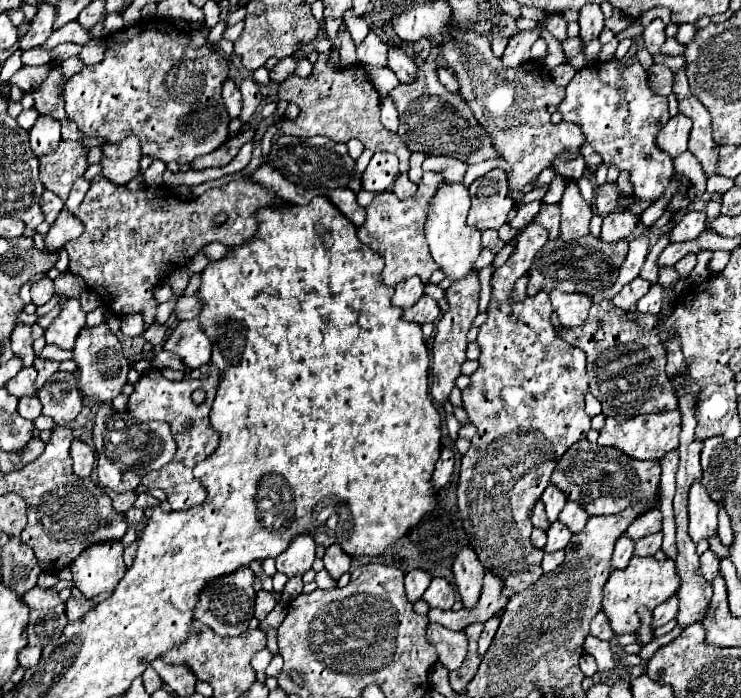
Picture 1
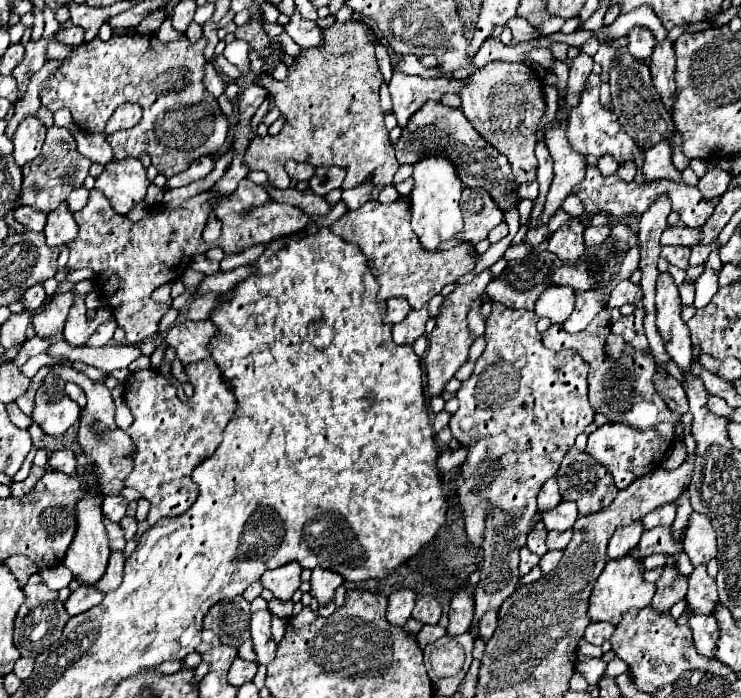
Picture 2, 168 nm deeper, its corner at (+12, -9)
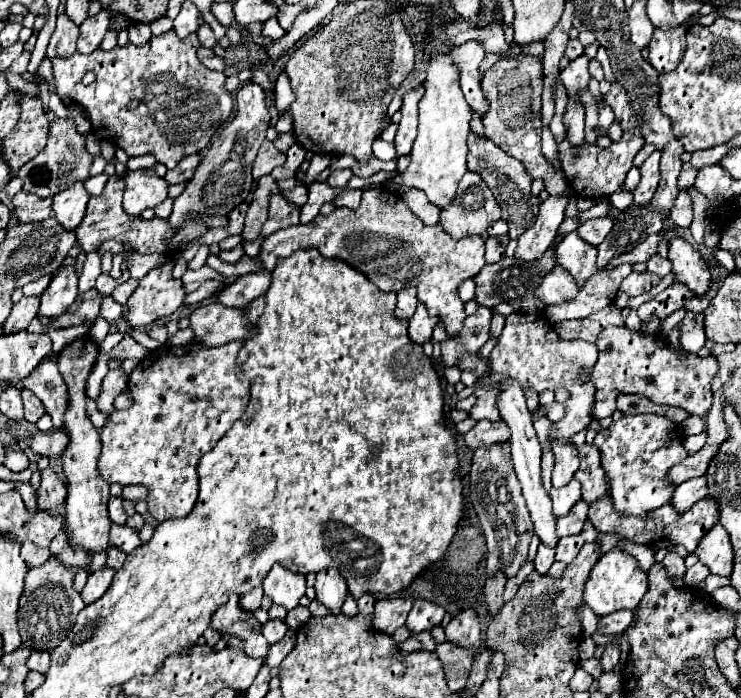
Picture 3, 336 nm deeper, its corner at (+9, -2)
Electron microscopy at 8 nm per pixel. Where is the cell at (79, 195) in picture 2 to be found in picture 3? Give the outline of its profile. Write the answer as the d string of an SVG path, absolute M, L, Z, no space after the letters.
M107 174L91 176L91 178L87 178L87 182L85 182L85 190L89 192L89 196L99 196L99 194L103 192L103 188L105 188L107 180L109 180L109 176L107 176Z

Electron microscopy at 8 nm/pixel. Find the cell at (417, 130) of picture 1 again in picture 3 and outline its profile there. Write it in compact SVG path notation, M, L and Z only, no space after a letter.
M475 132L469 134L467 138L467 146L469 146L469 158L467 158L467 170L471 172L479 172L479 176L483 180L487 180L487 186L491 188L491 192L495 194L501 212L503 212L503 220L507 220L509 224L509 238L519 238L533 222L535 222L535 214L539 210L539 200L531 196L531 178L525 170L525 166L515 160L513 156L509 156L503 148L499 148L497 144L493 144L489 138L477 136Z

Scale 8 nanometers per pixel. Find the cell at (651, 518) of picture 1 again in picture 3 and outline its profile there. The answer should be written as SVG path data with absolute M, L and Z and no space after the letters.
M705 476L701 478L691 478L683 484L679 484L673 492L673 498L671 498L671 506L677 510L677 512L683 512L687 508L691 508L695 502L703 500L707 496L707 480Z

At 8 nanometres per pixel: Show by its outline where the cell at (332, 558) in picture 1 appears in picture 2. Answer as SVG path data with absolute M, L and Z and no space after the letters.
M316 567L312 571L312 579L310 579L310 595L318 601L320 607L324 607L326 603L334 601L334 593L336 589L344 583L344 579L328 569L322 569L322 567Z

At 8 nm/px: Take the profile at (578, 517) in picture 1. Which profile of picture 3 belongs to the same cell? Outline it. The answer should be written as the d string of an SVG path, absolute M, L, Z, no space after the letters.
M571 480L567 486L551 488L549 496L553 500L553 516L561 518L567 516L569 510L581 500L581 486L577 480Z

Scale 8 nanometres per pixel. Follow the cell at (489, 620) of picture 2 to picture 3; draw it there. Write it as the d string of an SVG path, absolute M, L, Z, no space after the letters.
M497 574L495 578L487 578L485 582L485 602L489 606L491 616L495 616L501 608L503 608L503 586L505 586L505 578L503 574Z

